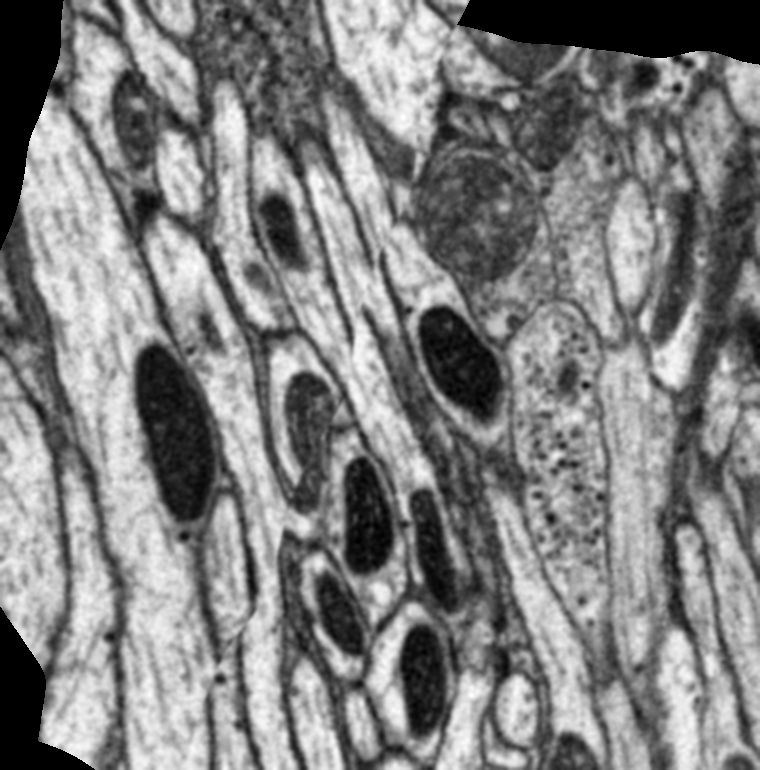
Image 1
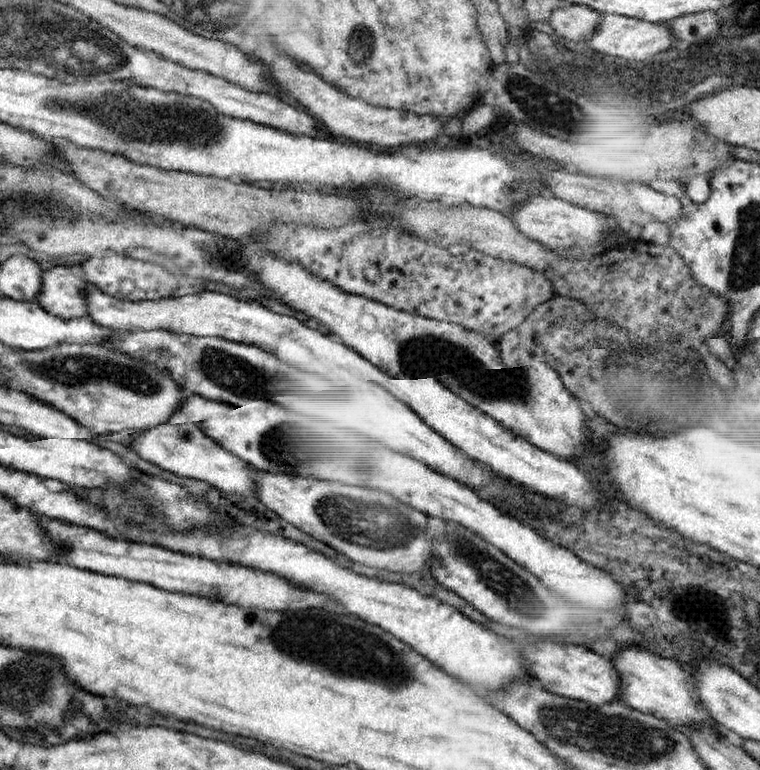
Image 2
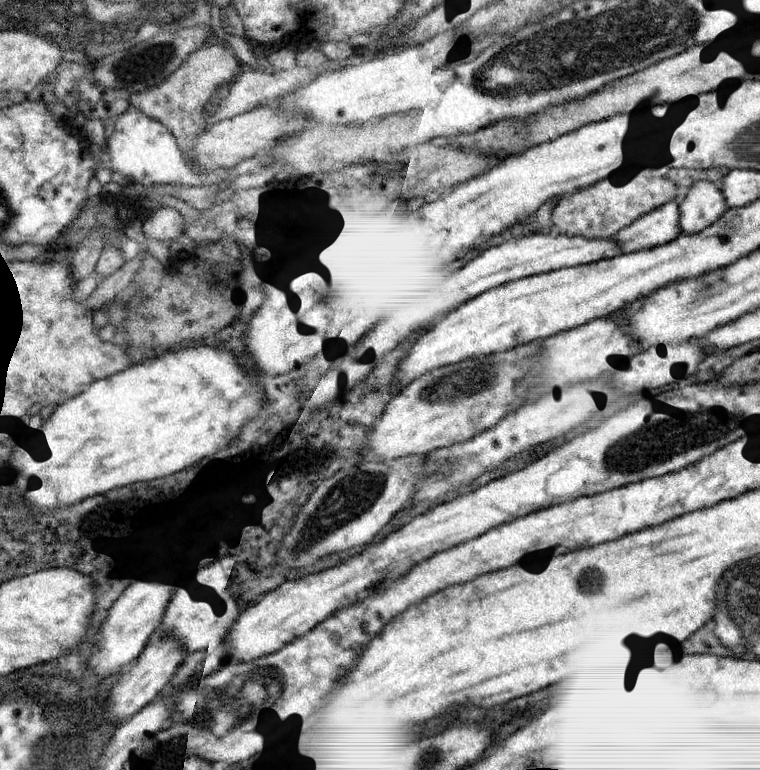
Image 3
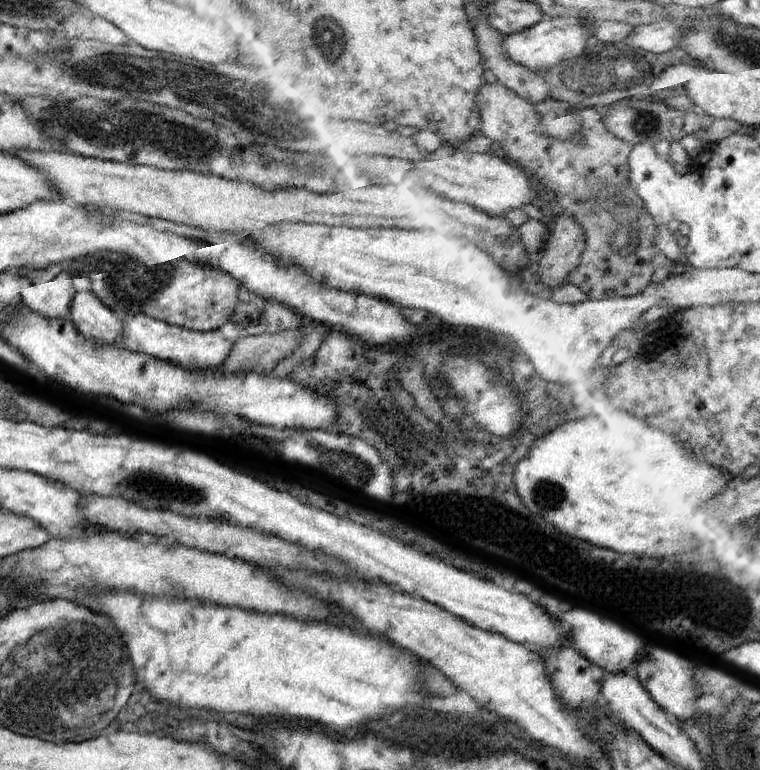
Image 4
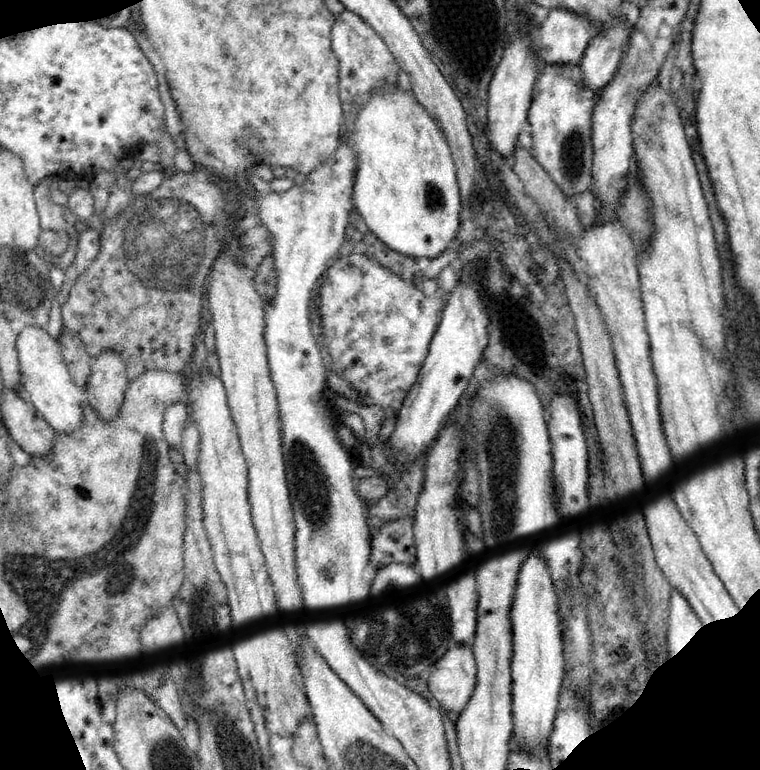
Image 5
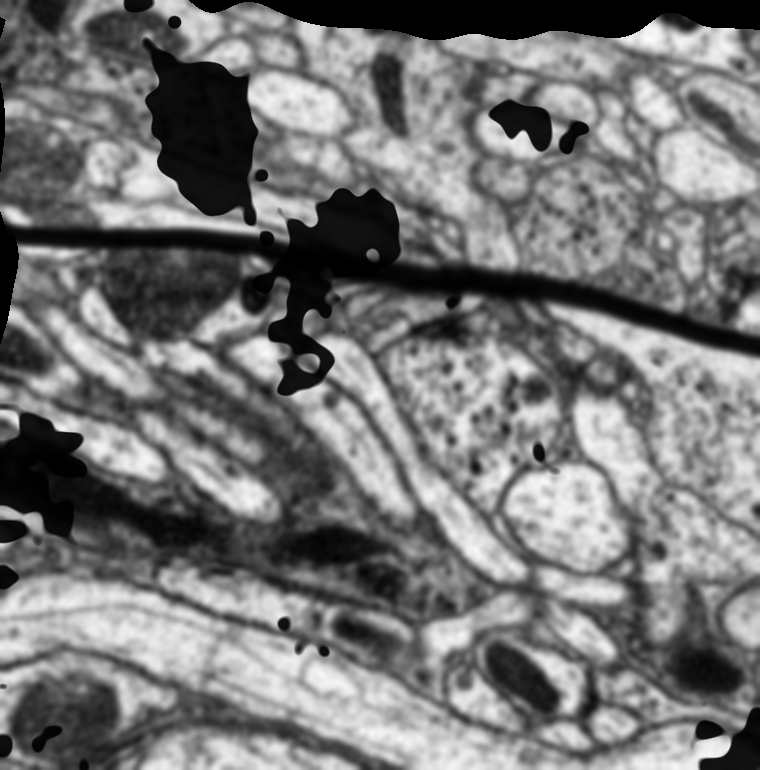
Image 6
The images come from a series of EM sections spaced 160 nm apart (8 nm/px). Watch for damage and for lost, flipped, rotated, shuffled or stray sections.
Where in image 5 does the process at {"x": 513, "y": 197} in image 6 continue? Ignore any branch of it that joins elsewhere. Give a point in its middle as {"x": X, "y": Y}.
{"x": 106, "y": 385}

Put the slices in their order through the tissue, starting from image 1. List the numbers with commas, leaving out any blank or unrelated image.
1, 2, 3, 4, 5, 6

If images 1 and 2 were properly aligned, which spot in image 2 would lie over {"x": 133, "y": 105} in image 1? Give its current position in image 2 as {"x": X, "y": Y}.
{"x": 674, "y": 748}

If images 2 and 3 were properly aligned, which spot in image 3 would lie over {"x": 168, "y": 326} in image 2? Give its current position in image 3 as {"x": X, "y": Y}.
{"x": 575, "y": 258}

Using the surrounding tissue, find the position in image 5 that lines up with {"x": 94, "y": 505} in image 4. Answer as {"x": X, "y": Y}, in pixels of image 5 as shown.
{"x": 671, "y": 551}

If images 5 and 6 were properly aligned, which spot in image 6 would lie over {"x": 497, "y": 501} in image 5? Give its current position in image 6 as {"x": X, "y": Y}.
{"x": 268, "y": 431}

